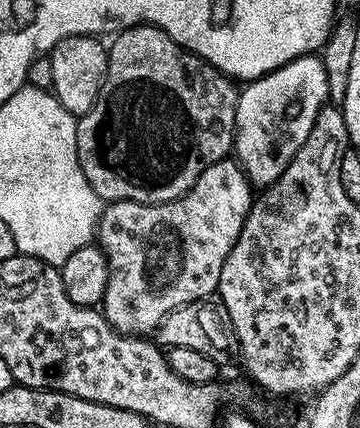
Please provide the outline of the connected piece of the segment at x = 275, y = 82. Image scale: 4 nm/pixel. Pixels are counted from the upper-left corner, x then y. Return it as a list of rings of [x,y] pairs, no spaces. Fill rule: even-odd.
[[[316,54],[301,55],[287,65],[270,71],[262,79],[254,79],[237,97],[237,134],[233,151],[245,178],[254,188],[270,187],[283,169],[299,153],[303,141],[315,125],[315,117],[326,106],[329,75]]]

